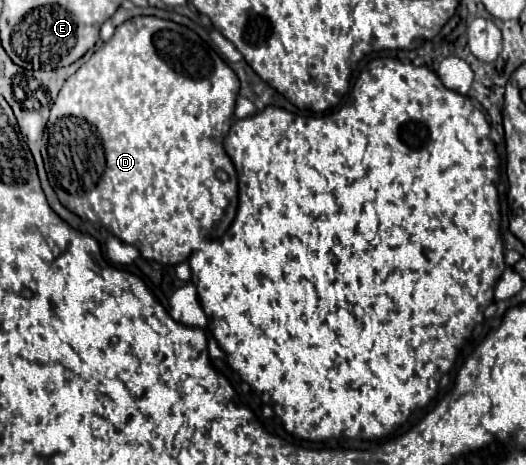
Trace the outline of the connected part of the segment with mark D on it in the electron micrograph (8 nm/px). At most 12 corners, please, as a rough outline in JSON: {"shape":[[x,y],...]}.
{"shape":[[155,16],[65,80],[61,204],[181,264],[237,214],[239,80]]}

